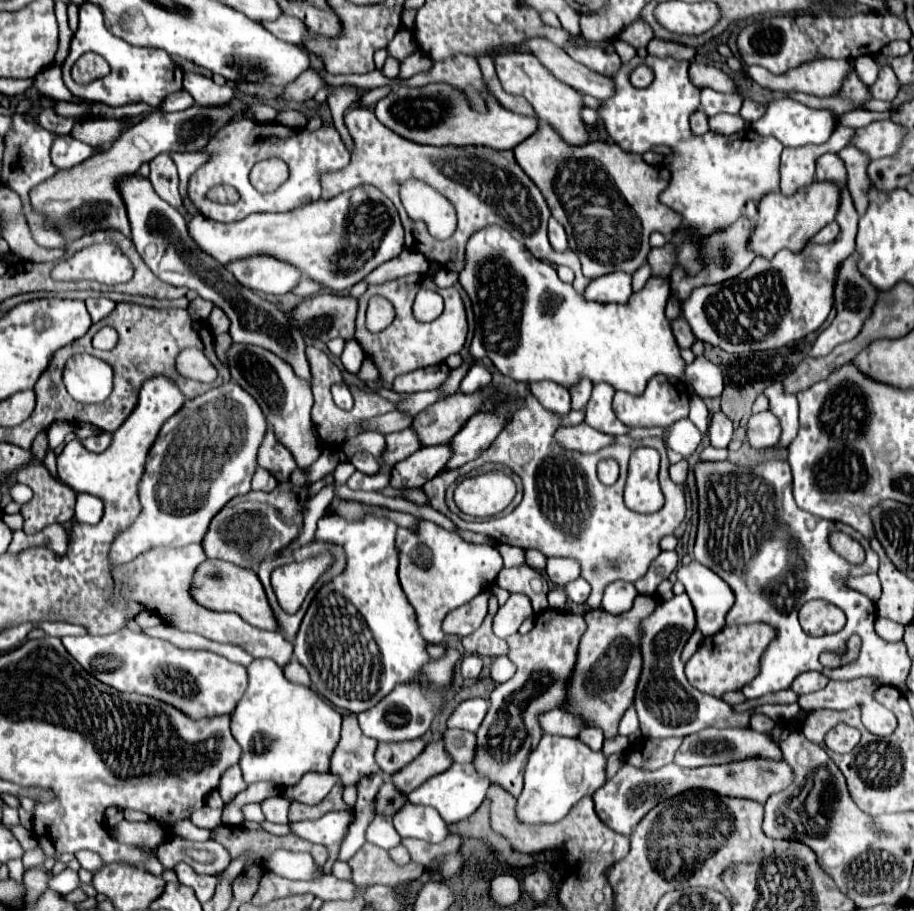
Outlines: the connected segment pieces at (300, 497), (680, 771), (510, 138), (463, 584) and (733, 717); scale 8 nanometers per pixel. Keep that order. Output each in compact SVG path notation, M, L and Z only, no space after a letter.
M279 483L273 492L260 491L258 495L259 500L256 500L256 495L255 499L252 500L251 490L243 496L236 496L213 518L213 522L209 526L209 532L203 538L203 552L209 560L225 560L225 562L231 562L231 564L237 564L237 566L243 566L243 568L251 568L251 566L257 566L263 558L275 556L279 550L289 546L293 538L297 538L297 534L303 526L301 508L307 500L307 488L299 490L299 488L291 488L291 486L280 486Z
M743 760L743 762L731 762L721 766L703 766L703 768L683 768L677 764L667 764L661 770L645 772L633 766L621 766L613 778L609 778L595 794L595 810L597 816L615 832L621 832L623 836L629 836L633 826L639 824L639 820L661 800L671 798L673 794L679 794L689 788L705 788L719 792L723 796L739 796L739 798L751 798L757 802L763 802L775 794L787 788L793 782L791 768L785 762L769 762L769 760Z
M433 82L421 88L399 86L389 96L381 98L375 104L375 116L383 122L389 130L413 140L417 144L431 144L431 146L487 146L497 150L513 150L521 140L527 140L537 132L539 120L535 116L521 116L517 112L505 110L497 98L493 98L491 90L485 86L481 98L487 106L485 112L475 110L469 104L465 92L453 88L445 82Z
M423 520L417 532L399 528L397 532L399 552L399 582L409 604L415 608L419 630L429 644L441 644L445 640L443 620L447 612L467 604L483 590L495 584L503 558L495 546L471 544L433 522Z
M679 594L667 602L661 602L657 610L643 622L643 672L635 696L635 708L639 712L643 736L669 738L697 734L705 728L749 728L751 712L739 714L733 710L733 706L715 696L701 694L687 682L681 664L681 650L695 628L695 610L687 594Z

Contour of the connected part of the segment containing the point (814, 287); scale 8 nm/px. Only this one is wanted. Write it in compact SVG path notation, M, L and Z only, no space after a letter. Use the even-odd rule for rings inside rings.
M841 196L841 210L835 220L841 226L841 234L827 246L807 244L801 252L781 250L771 260L757 256L737 278L695 288L681 304L683 318L689 322L693 334L701 342L719 346L725 352L753 352L781 348L819 330L833 308L837 268L855 252L857 210L851 196ZM811 256L819 262L815 274L805 270L805 260Z

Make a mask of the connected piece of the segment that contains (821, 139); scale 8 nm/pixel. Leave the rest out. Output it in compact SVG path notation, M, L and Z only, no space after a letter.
M789 98L773 100L771 104L767 104L765 116L751 124L751 128L757 134L773 136L787 148L799 148L799 146L805 146L805 144L815 144L815 146L825 144L831 138L835 126L837 126L837 114L833 110L825 110L825 108L815 110L815 108L809 108L809 106L799 104L795 100L789 100Z

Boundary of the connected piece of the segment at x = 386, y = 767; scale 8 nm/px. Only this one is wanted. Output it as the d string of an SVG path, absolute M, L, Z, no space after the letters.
M409 740L409 742L397 742L397 744L387 742L377 746L375 760L387 776L393 776L401 768L405 768L405 764L411 764L411 760L415 760L423 752L423 748L425 748L423 740Z

